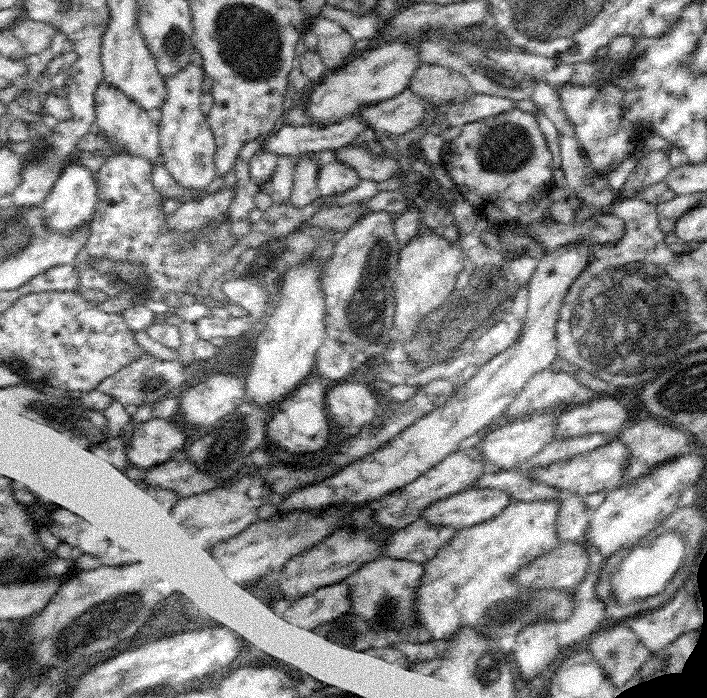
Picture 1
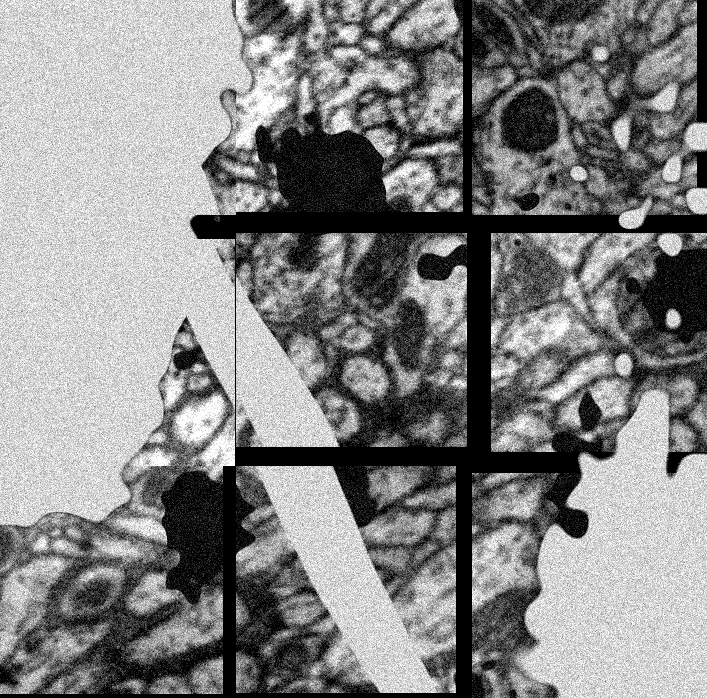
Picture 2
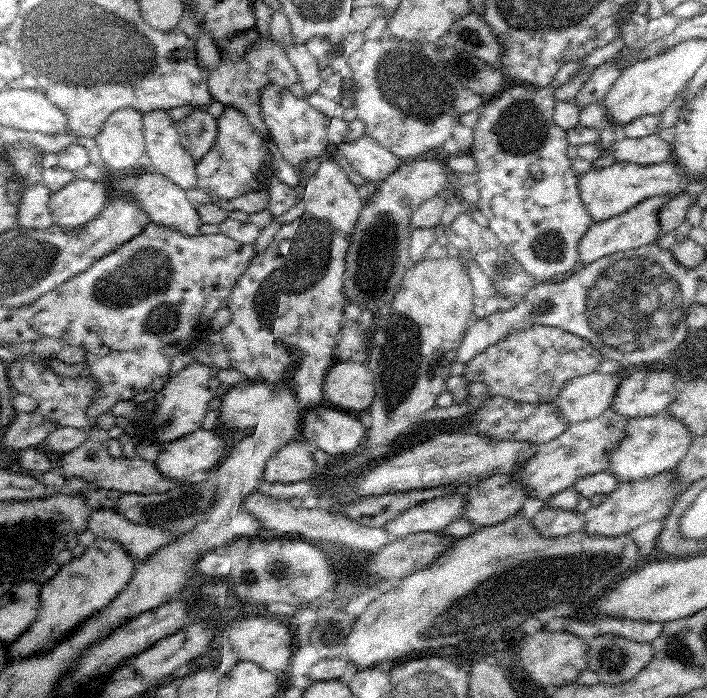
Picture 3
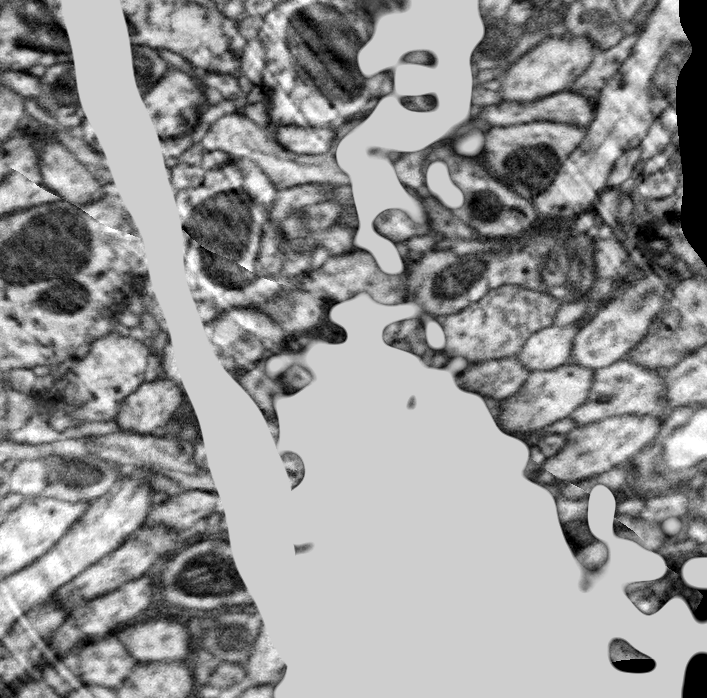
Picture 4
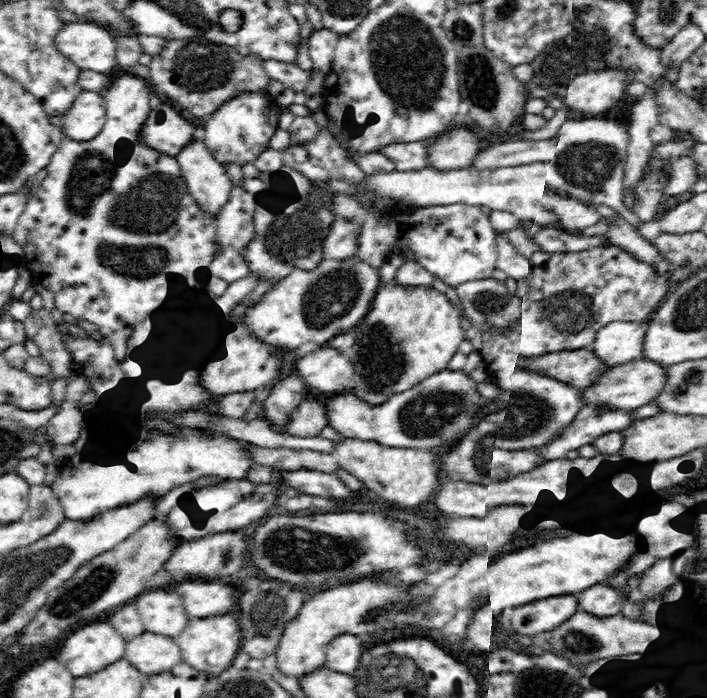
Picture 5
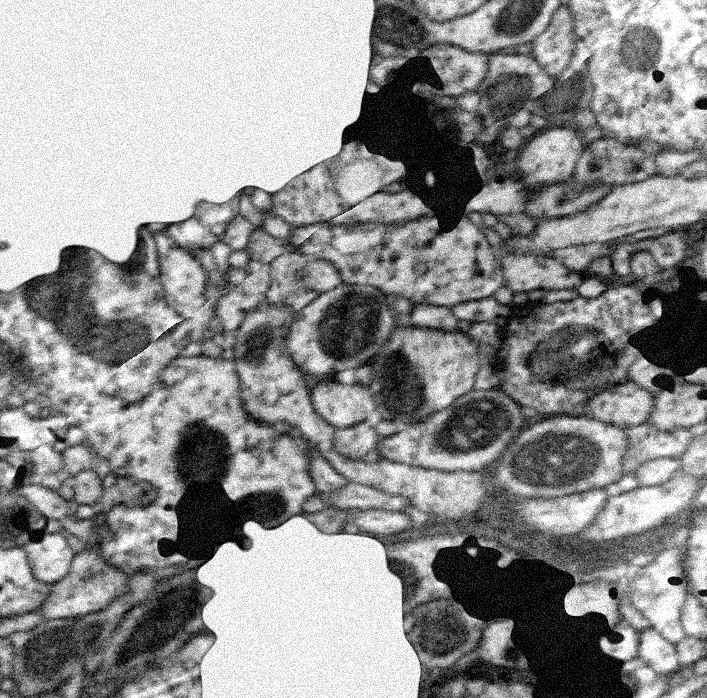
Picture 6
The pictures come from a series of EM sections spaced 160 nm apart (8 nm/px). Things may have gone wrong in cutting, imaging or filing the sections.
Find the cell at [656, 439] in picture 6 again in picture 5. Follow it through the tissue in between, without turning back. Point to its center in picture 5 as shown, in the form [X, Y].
[590, 423]

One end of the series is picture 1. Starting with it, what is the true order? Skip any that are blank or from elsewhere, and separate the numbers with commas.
1, 2, 3, 4, 5, 6

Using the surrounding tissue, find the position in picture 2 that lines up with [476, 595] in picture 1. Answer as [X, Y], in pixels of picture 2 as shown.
[476, 603]

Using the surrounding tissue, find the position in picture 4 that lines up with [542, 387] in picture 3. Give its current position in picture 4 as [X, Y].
[477, 352]

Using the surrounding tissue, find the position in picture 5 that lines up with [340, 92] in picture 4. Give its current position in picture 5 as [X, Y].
[421, 110]

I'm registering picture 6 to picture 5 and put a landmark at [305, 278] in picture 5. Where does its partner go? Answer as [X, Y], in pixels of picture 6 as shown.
[315, 316]

